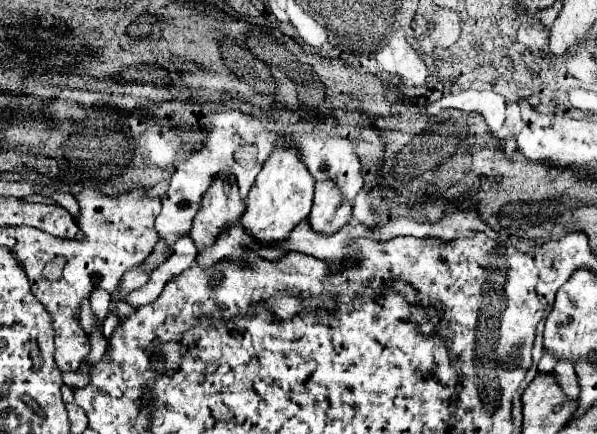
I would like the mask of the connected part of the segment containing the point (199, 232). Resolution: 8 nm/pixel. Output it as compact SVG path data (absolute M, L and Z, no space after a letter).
M222 175L210 181L208 191L202 197L200 209L194 217L190 237L198 251L210 245L222 227L228 227L244 213L244 203L238 195L238 185L222 179Z

